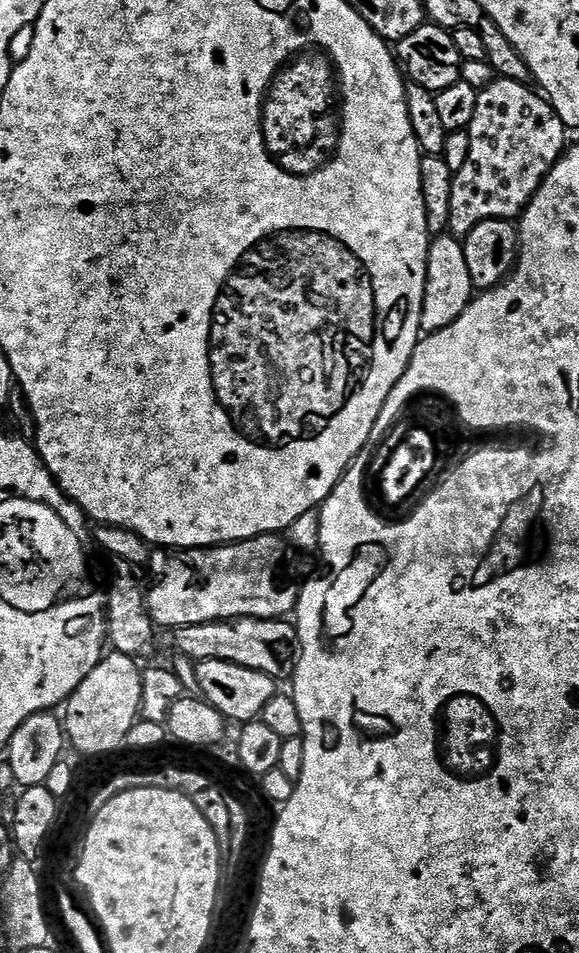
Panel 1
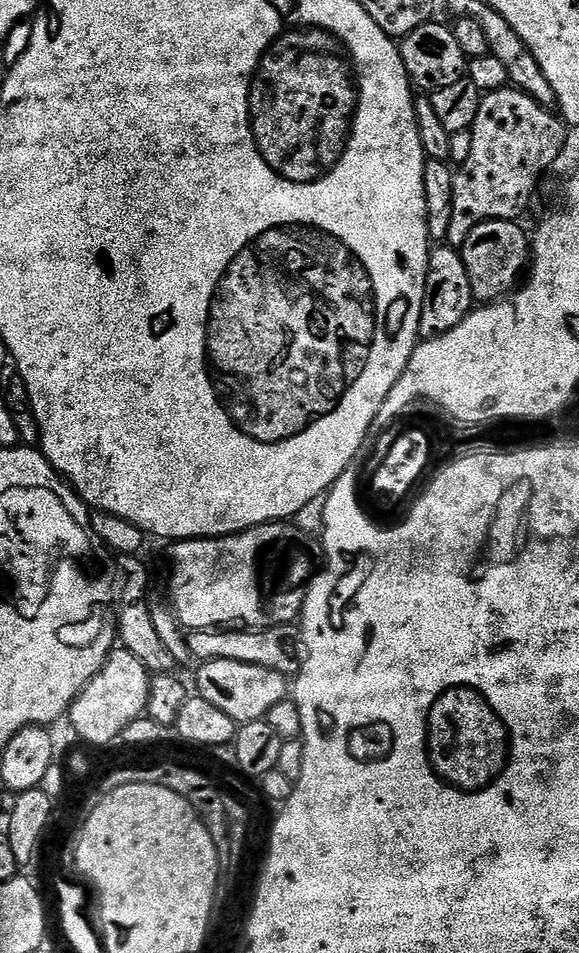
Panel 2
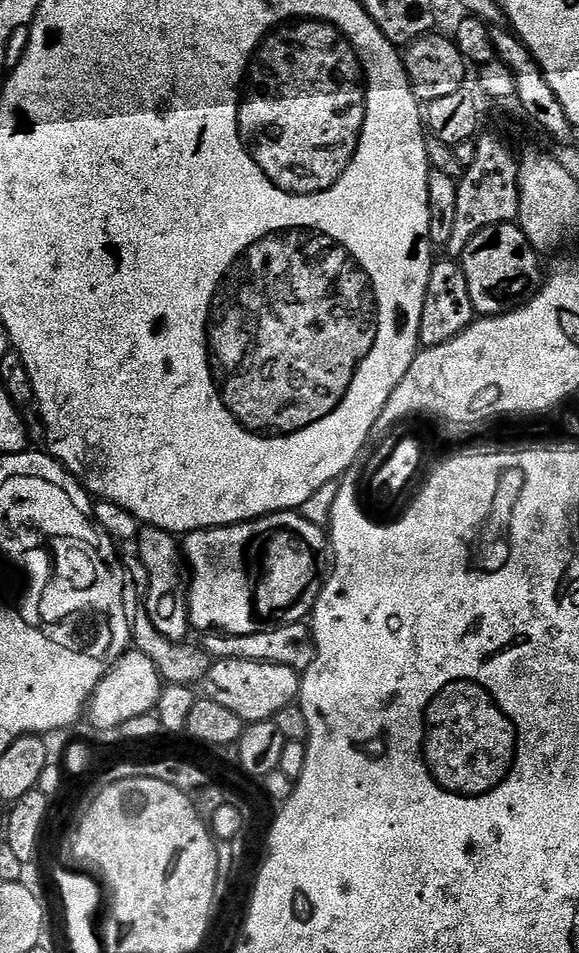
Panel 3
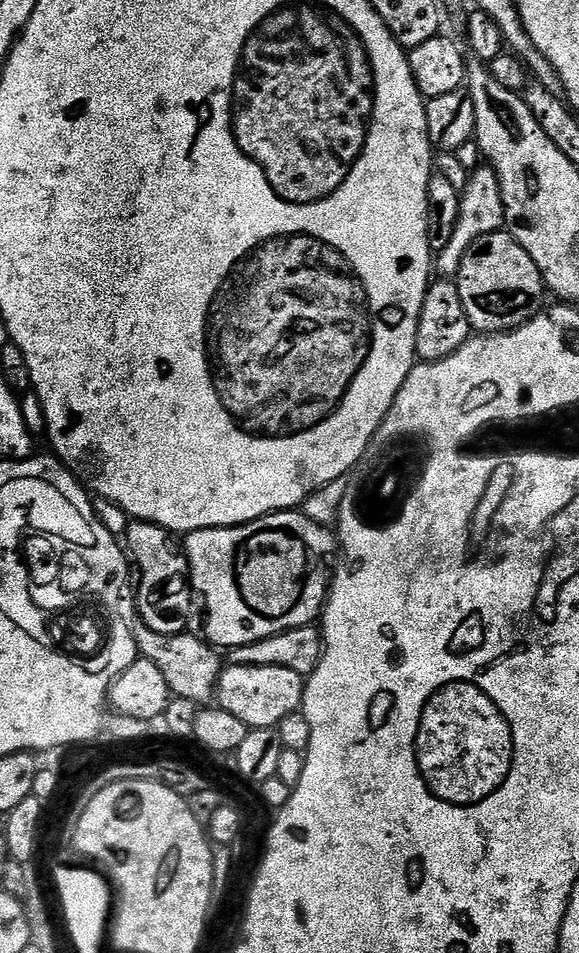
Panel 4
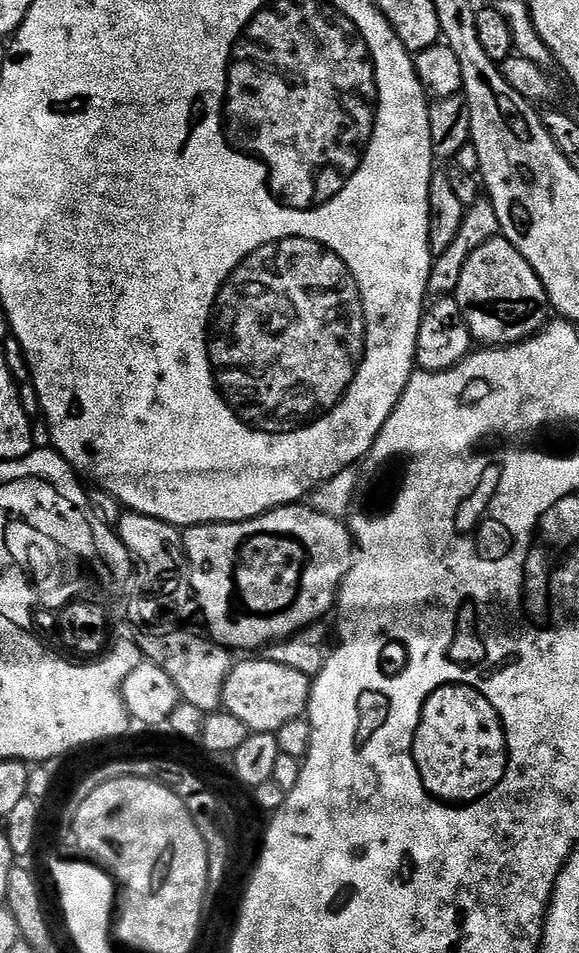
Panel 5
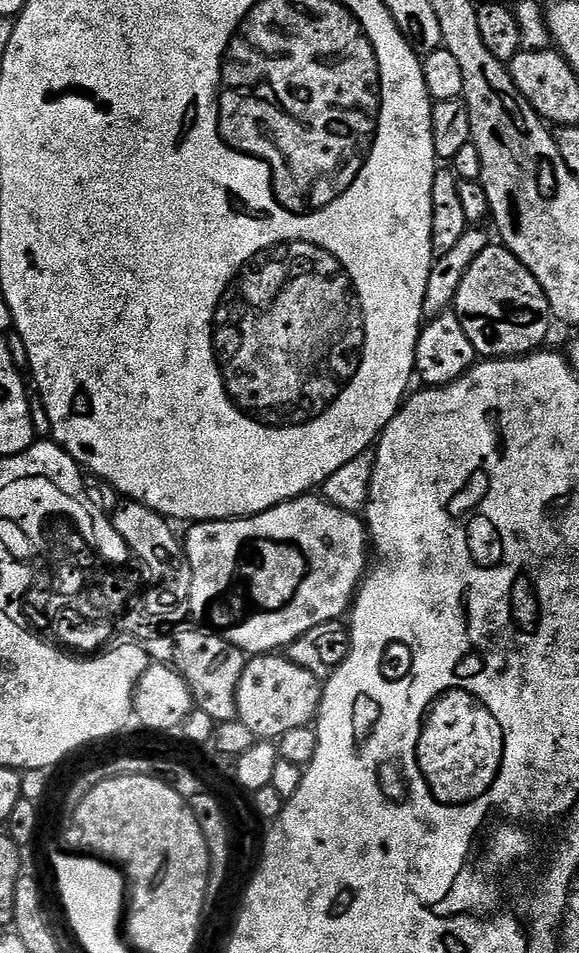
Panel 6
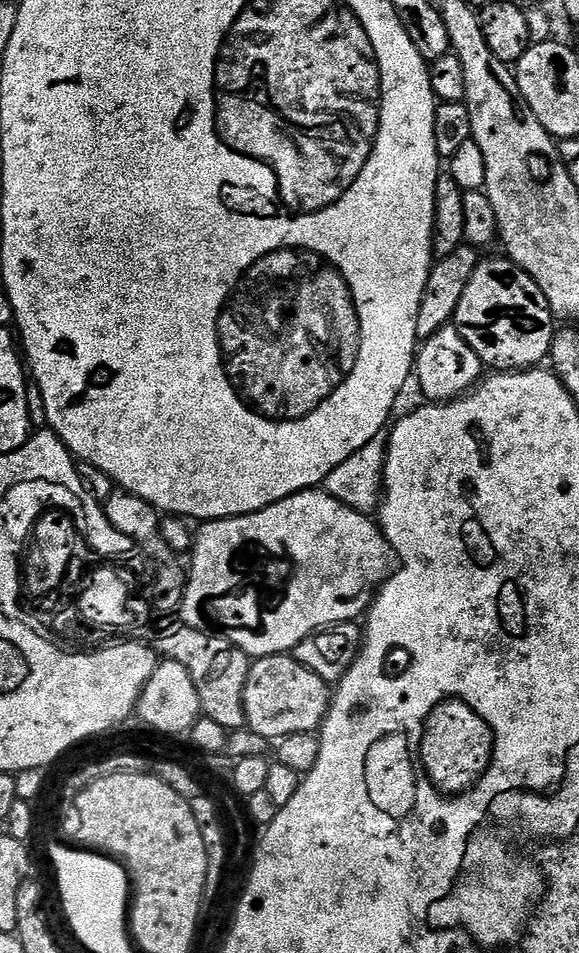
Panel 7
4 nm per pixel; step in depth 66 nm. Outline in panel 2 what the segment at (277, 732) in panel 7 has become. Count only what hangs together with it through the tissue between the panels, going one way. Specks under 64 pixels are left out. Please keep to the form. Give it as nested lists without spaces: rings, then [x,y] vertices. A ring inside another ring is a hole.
[[[205,660],[195,669],[195,691],[206,702],[214,702],[218,710],[230,714],[237,725],[249,724],[255,720],[268,717],[270,710],[278,706],[278,702],[289,699],[289,677],[278,674],[274,670],[266,670],[266,666],[250,666],[246,662],[230,662],[229,660]]]

